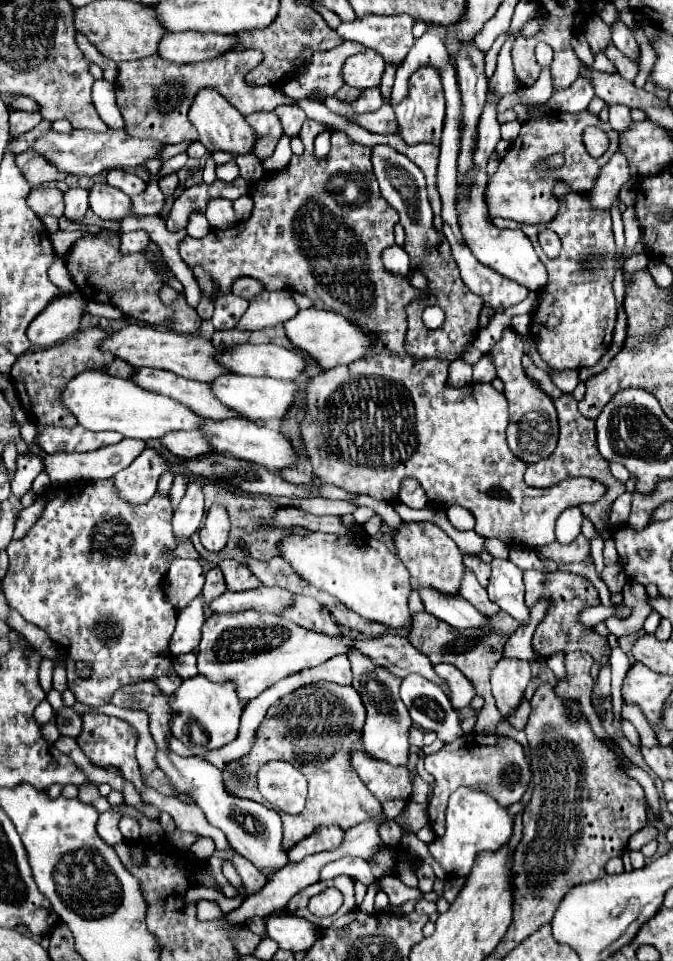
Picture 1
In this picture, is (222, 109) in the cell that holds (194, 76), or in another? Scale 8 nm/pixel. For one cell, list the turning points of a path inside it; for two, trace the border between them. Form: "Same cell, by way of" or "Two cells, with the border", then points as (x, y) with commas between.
Two cells, with the border (198, 140), (198, 131), (189, 121), (188, 112), (195, 95), (199, 94), (199, 91), (208, 88), (217, 90), (241, 112), (241, 115), (245, 116)

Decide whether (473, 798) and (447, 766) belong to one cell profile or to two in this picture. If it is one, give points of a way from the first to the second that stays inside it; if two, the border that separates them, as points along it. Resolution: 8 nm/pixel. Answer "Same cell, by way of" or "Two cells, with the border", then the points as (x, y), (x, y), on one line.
Two cells, with the border (446, 827), (446, 809), (449, 797), (462, 786), (473, 786), (481, 789), (481, 791), (486, 791), (503, 807), (509, 808)

